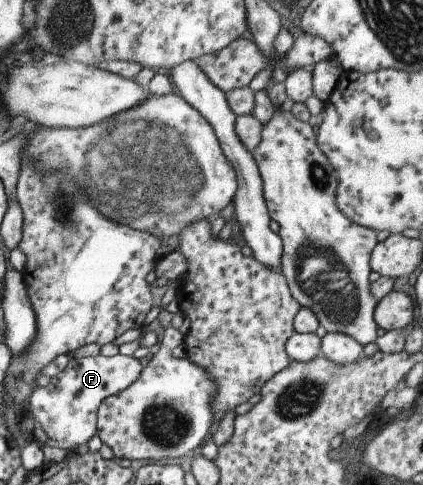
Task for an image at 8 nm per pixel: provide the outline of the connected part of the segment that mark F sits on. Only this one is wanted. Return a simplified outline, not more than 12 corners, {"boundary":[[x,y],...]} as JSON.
{"boundary":[[133,356],[74,357],[23,407],[40,447],[75,452],[99,406],[142,372]]}

